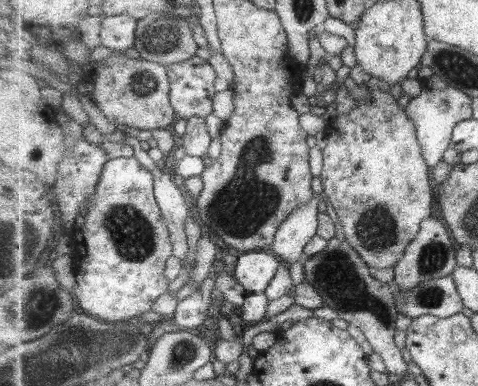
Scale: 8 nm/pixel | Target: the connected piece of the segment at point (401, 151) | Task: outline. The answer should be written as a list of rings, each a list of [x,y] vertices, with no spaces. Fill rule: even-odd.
[[[386,86],[369,91],[368,102],[358,101],[355,109],[346,115],[328,118],[327,145],[323,149],[324,170],[321,177],[330,210],[343,226],[345,238],[374,268],[394,268],[406,254],[406,247],[418,237],[422,222],[432,216],[434,188],[430,182],[431,168],[422,155],[416,124],[406,108],[398,104]]]

